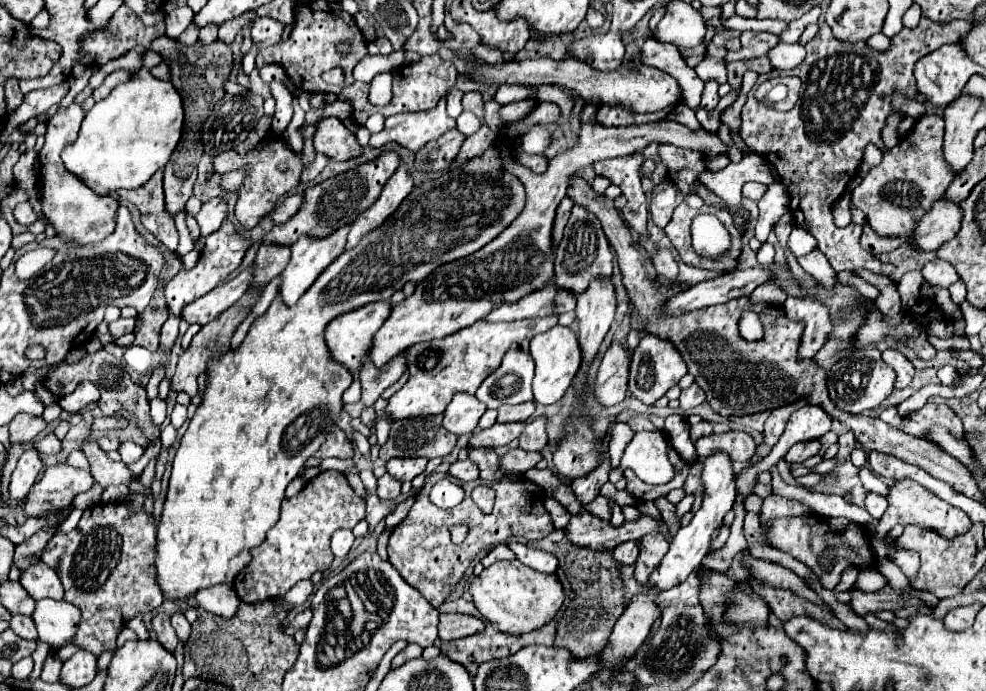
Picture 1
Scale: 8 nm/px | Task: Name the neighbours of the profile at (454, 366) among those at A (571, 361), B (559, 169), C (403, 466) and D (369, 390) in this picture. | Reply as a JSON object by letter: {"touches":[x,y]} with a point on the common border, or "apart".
{"A":{"touches":[542,332]},"B":{"touches":[447,335]},"C":"apart","D":{"touches":[405,359]}}

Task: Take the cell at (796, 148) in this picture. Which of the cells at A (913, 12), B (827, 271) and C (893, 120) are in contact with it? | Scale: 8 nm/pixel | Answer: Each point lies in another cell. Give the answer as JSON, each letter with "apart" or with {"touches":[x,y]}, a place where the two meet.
{"A":{"touches":[914,26]},"B":{"touches":[826,258]},"C":{"touches":[883,127]}}

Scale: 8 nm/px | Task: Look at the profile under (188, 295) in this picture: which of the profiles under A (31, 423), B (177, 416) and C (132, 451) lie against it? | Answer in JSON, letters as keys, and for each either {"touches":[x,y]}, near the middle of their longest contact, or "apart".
{"A":"apart","B":"apart","C":"apart"}

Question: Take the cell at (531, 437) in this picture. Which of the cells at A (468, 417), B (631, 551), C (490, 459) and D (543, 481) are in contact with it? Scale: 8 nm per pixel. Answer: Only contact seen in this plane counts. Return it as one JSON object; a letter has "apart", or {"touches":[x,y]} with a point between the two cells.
{"A":"apart","B":"apart","C":"apart","D":"apart"}

